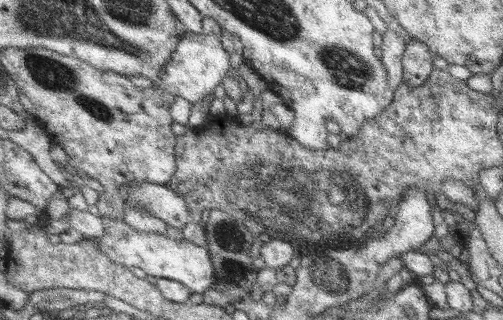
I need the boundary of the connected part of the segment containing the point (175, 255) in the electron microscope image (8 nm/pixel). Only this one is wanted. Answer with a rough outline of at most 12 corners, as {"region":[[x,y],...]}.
{"region":[[103,218],[97,247],[113,263],[203,293],[206,247]]}

